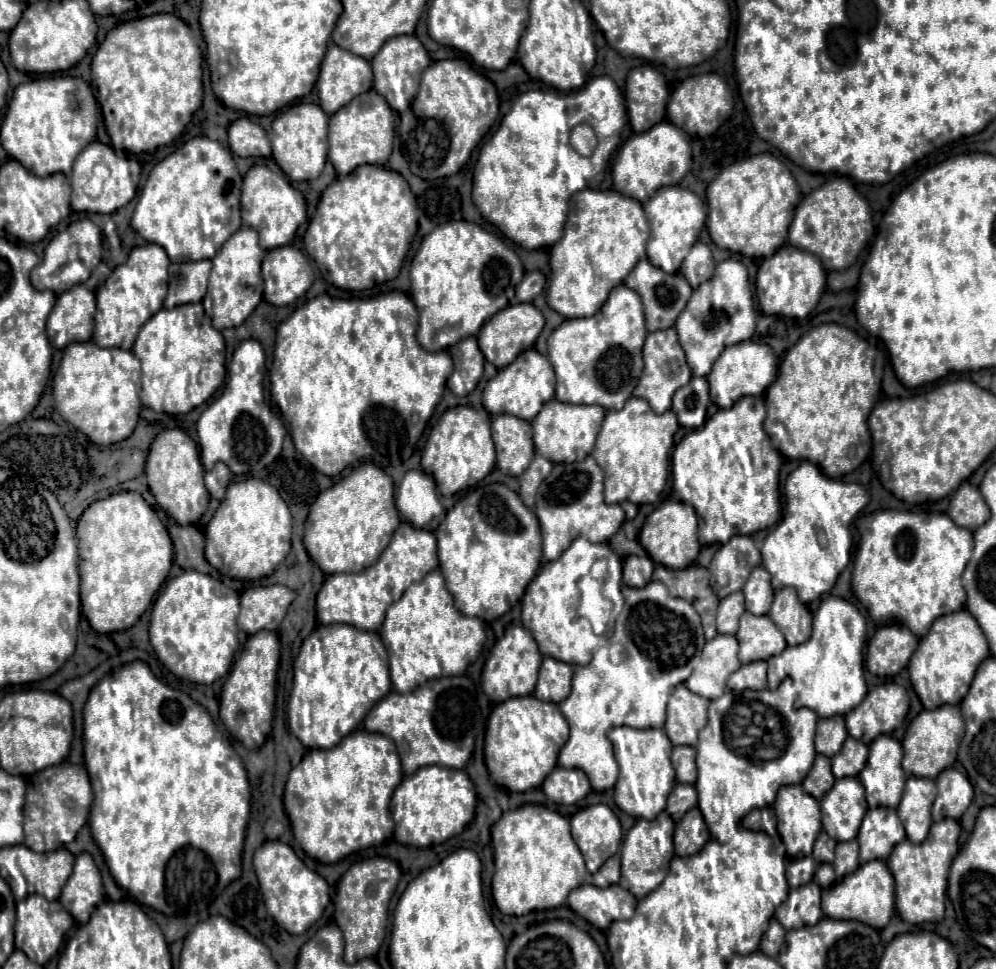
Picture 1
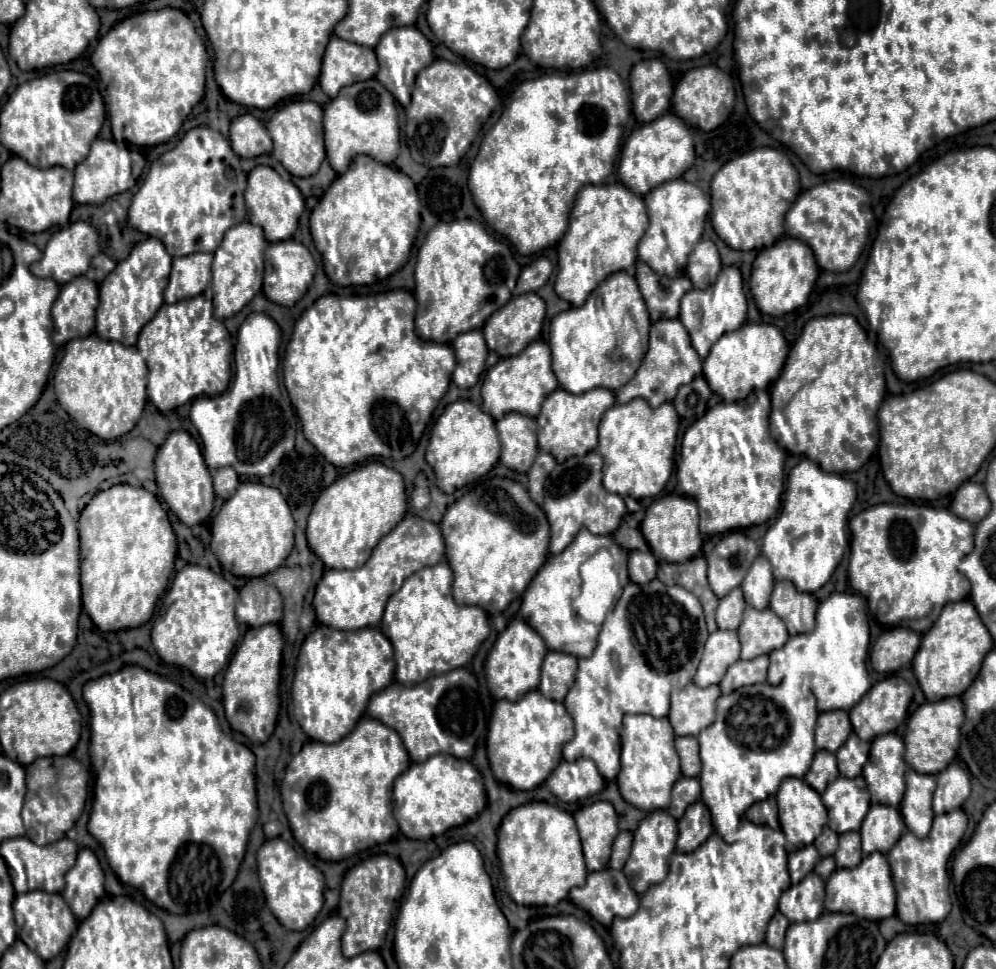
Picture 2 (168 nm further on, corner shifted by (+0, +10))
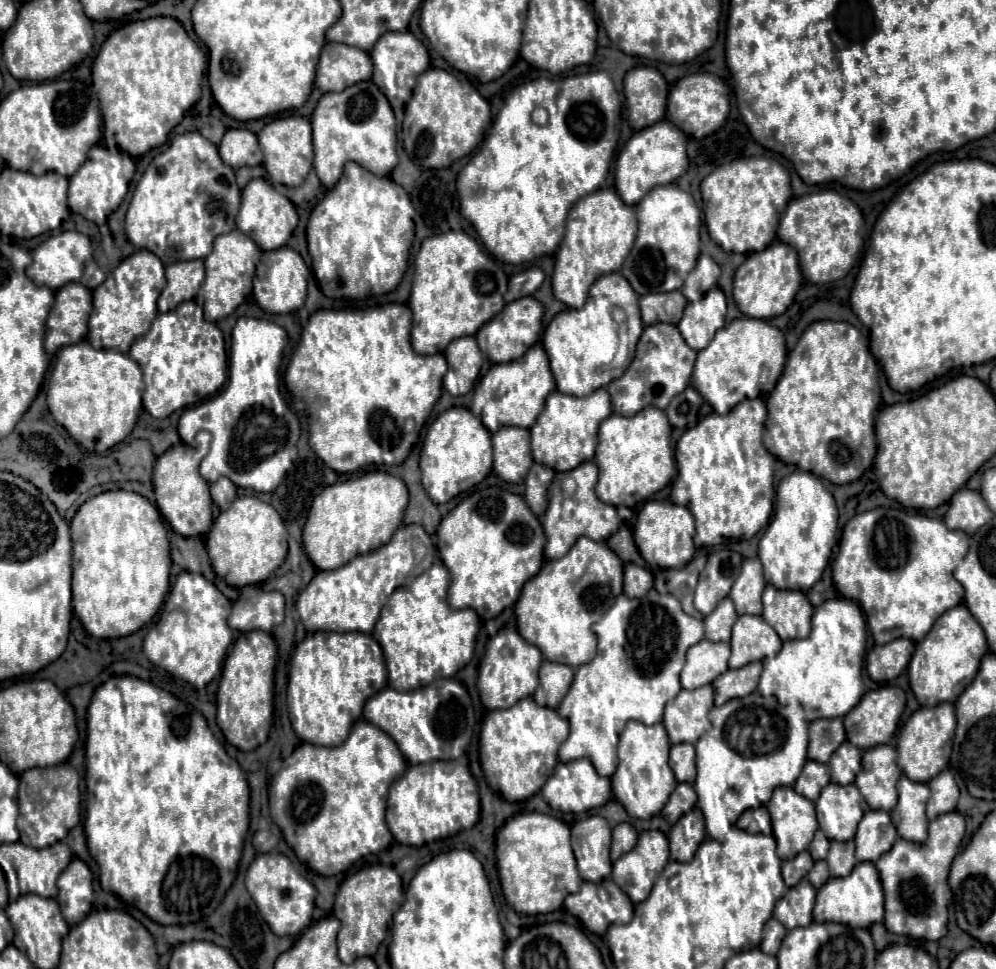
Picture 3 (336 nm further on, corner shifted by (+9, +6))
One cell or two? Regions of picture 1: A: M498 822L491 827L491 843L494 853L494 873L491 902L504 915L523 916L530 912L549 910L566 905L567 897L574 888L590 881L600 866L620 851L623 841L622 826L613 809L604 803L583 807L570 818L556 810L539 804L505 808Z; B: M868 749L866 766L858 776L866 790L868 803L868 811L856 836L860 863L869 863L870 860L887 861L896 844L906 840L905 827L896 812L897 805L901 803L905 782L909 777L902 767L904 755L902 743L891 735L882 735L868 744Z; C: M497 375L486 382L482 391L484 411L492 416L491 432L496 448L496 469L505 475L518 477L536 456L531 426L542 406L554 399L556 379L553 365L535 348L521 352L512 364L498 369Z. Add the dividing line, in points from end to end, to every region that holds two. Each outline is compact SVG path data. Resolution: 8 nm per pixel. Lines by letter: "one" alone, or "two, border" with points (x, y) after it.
A: two, border (569, 818), (572, 837), (580, 850), (586, 869), (590, 874)
B: two, border (868, 809), (879, 806), (895, 809)
C: two, border (492, 417), (501, 413), (507, 413), (526, 419), (530, 423)

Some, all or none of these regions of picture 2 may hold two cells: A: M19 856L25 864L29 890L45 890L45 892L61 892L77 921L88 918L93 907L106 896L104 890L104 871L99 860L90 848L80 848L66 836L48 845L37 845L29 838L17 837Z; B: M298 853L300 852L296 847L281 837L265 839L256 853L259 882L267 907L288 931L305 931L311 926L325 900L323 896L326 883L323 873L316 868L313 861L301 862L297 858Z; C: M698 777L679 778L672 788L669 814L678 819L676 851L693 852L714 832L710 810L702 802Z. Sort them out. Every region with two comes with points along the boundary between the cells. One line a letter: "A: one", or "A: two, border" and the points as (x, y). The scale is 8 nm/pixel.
A: two, border (80, 848), (73, 865), (64, 874), (63, 889)
B: one
C: two, border (699, 799), (694, 801), (677, 818)

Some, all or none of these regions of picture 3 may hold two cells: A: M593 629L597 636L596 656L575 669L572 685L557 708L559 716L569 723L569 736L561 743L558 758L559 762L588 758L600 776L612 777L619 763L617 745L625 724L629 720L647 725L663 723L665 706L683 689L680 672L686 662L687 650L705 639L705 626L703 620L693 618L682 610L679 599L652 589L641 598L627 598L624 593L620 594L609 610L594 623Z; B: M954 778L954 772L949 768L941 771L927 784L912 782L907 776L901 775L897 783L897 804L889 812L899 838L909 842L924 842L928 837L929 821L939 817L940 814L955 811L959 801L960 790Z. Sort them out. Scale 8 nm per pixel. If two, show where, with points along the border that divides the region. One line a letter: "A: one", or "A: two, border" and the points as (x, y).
A: one
B: two, border (927, 784), (930, 792), (924, 809), (929, 820)

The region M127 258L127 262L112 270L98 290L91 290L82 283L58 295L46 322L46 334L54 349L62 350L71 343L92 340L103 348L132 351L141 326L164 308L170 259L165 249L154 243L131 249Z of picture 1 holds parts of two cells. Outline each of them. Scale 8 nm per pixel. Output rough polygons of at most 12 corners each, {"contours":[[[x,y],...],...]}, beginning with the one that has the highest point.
{"contours":[[[146,243],[96,290],[92,342],[132,351],[164,308],[170,259]],[[96,291],[58,295],[46,322],[54,349],[92,340]]]}

